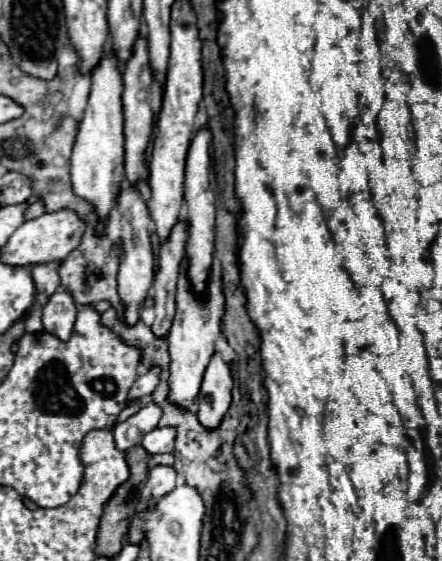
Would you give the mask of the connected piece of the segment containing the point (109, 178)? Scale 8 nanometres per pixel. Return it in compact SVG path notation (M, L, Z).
M107 50L101 62L91 72L91 94L89 94L89 102L79 126L73 156L71 156L73 192L95 206L101 218L99 228L97 228L99 232L103 230L105 218L109 216L109 210L113 208L115 198L125 184L121 92L123 92L123 68L117 66L117 62L113 62L113 54L109 54Z

